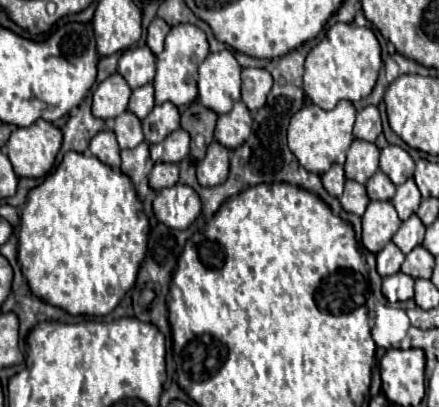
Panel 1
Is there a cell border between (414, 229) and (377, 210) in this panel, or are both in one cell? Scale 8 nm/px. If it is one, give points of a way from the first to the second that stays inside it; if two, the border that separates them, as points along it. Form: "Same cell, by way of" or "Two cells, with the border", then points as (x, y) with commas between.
Two cells, with the border (392, 241), (394, 234), (396, 234), (396, 232), (400, 229), (402, 221)

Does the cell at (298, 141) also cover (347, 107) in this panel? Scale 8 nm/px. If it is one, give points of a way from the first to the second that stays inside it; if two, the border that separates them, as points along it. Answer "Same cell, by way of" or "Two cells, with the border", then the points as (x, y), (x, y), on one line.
Same cell, by way of (318, 128)

